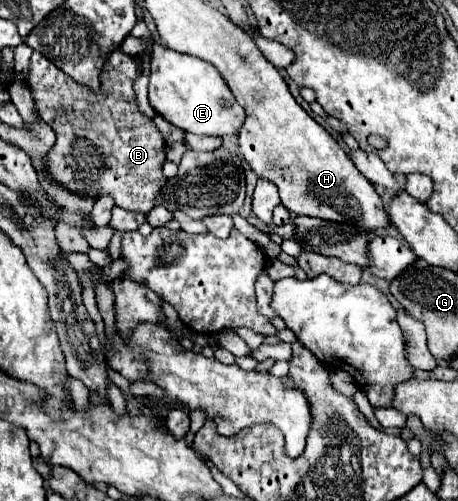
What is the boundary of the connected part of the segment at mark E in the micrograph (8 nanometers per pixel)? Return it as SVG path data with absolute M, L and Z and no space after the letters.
M159 44L153 46L151 54L149 102L167 122L199 136L237 134L245 122L245 110L239 106L215 66L195 56L163 48Z

